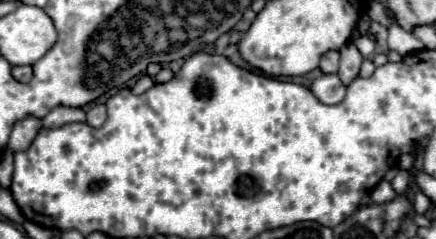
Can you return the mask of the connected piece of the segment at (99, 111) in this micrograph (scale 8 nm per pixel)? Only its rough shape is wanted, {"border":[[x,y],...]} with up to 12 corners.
{"border":[[96,104],[88,110],[86,122],[98,128],[106,120],[106,106]]}

